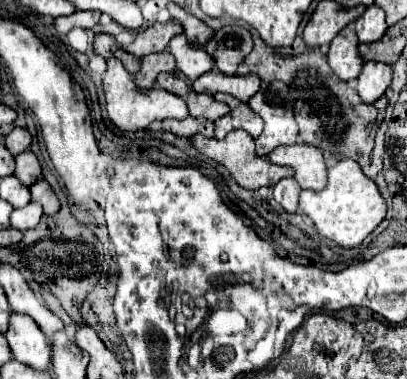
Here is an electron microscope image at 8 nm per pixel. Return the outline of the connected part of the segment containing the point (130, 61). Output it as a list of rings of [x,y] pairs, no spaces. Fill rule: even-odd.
[[[119,48],[119,50],[115,52],[115,56],[123,62],[123,66],[125,66],[131,74],[135,74],[135,72],[139,70],[139,66],[141,66],[141,58],[137,58],[137,56],[133,56],[133,54],[125,52],[123,48]]]

